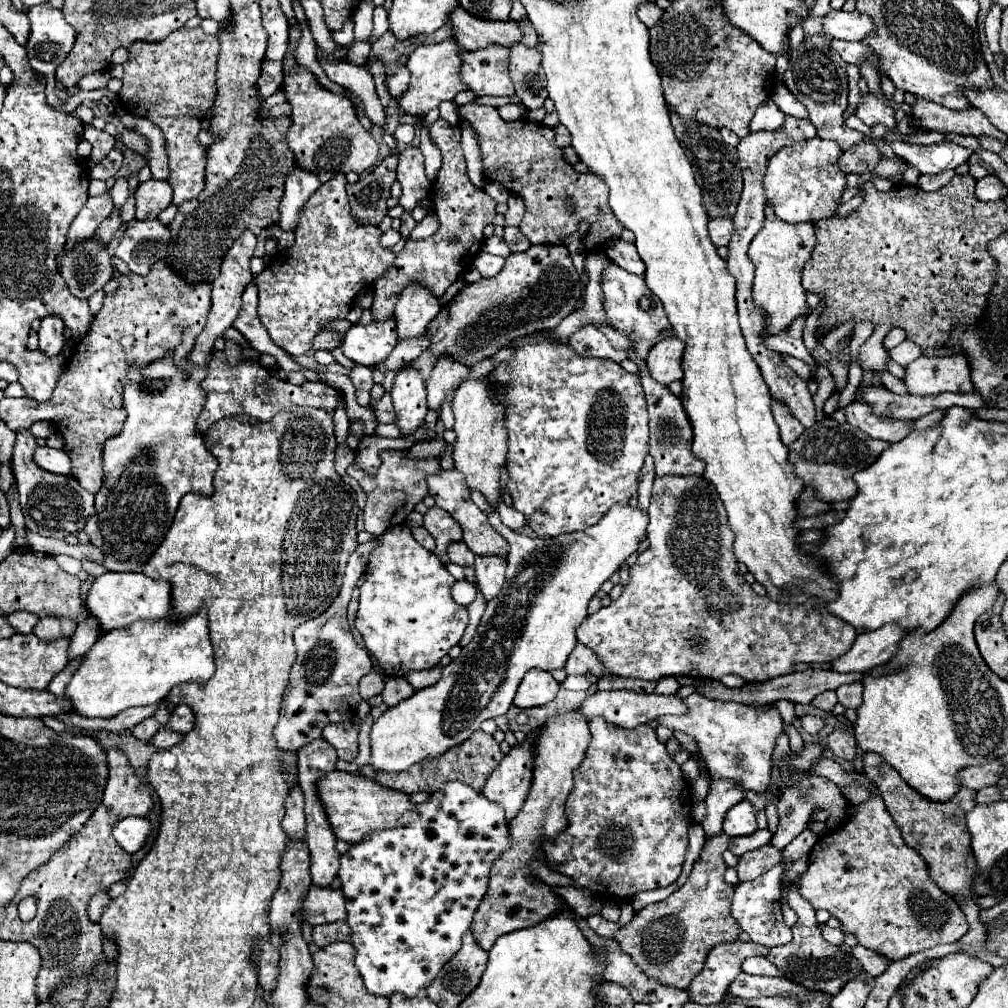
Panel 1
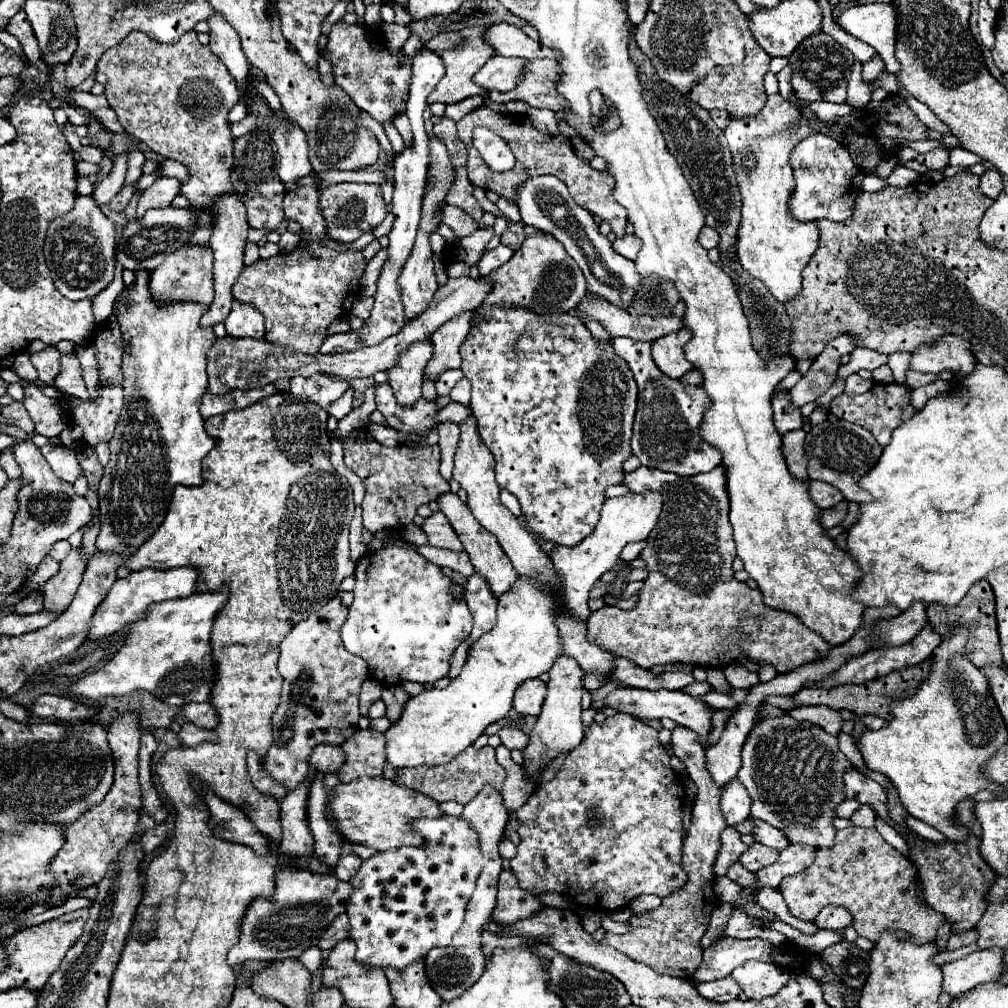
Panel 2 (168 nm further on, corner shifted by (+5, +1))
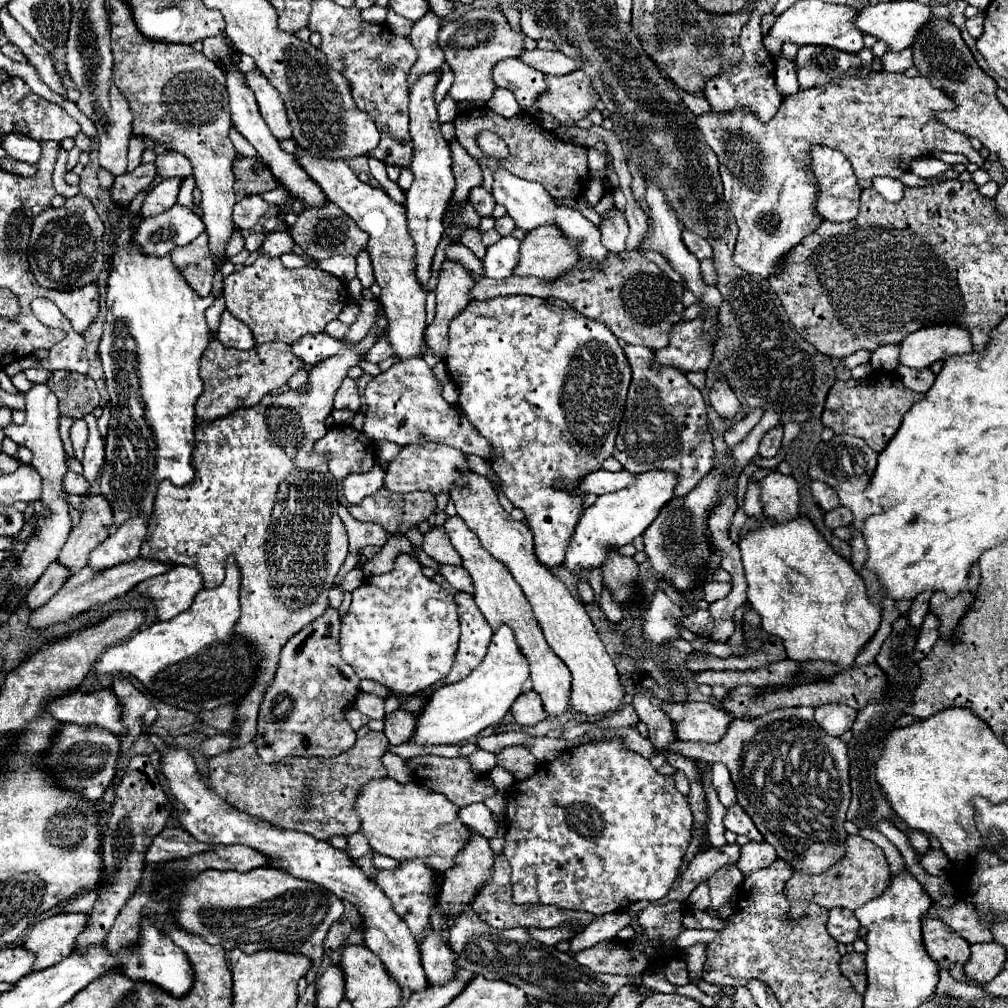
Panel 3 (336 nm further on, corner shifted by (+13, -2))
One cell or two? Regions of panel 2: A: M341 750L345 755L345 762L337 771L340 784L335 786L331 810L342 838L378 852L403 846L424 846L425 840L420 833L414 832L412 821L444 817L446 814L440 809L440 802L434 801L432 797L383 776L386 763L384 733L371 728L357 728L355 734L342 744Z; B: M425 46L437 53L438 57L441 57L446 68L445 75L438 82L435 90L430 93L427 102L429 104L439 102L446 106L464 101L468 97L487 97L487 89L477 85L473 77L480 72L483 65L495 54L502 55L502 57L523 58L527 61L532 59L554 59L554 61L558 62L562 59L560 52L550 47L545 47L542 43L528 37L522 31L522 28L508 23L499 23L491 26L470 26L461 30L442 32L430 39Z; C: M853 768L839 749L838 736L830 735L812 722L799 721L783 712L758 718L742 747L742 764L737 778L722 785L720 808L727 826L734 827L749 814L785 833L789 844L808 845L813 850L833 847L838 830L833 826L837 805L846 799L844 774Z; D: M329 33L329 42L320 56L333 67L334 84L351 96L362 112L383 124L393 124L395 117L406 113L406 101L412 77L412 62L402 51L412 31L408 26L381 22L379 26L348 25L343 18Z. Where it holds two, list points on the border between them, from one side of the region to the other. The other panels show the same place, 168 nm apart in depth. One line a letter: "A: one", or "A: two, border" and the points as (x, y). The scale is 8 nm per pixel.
A: two, border (382, 776), (364, 775), (347, 782), (340, 782)
B: two, border (488, 26), (485, 30), (485, 39), (496, 53)
C: two, border (737, 777), (750, 797), (750, 813)
D: two, border (379, 26), (386, 46), (392, 52), (401, 50)

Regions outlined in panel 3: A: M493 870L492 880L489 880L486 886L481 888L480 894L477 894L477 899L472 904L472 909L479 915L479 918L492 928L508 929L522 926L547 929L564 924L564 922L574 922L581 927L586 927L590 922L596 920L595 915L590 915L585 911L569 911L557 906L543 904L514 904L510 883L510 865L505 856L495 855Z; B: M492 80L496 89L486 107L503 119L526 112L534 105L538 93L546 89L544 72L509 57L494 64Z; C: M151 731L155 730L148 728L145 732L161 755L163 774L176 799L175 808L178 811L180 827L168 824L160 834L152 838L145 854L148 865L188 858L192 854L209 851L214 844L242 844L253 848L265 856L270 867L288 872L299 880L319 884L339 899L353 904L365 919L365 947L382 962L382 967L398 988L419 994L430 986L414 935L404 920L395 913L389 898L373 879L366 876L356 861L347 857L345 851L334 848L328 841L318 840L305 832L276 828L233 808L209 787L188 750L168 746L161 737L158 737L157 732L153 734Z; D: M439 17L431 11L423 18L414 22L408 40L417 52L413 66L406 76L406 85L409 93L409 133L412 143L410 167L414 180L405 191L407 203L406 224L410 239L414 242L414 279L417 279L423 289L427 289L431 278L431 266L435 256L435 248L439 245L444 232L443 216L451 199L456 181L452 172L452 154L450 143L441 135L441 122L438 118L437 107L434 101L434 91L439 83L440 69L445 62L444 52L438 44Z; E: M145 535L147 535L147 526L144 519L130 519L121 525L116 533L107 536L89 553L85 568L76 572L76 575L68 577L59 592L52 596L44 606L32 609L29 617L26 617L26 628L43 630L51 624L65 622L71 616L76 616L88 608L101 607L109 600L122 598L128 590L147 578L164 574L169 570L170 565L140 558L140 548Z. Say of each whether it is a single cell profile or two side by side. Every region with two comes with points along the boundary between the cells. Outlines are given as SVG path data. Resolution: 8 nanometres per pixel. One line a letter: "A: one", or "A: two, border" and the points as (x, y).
A: one
B: two, border (496, 88), (503, 87), (508, 89), (525, 111)
C: two, border (180, 827), (184, 828), (200, 842), (211, 845)
D: two, border (439, 69), (437, 68), (422, 75), (412, 85), (411, 90)
E: two, border (139, 557), (104, 570), (93, 570), (88, 566), (86, 567)

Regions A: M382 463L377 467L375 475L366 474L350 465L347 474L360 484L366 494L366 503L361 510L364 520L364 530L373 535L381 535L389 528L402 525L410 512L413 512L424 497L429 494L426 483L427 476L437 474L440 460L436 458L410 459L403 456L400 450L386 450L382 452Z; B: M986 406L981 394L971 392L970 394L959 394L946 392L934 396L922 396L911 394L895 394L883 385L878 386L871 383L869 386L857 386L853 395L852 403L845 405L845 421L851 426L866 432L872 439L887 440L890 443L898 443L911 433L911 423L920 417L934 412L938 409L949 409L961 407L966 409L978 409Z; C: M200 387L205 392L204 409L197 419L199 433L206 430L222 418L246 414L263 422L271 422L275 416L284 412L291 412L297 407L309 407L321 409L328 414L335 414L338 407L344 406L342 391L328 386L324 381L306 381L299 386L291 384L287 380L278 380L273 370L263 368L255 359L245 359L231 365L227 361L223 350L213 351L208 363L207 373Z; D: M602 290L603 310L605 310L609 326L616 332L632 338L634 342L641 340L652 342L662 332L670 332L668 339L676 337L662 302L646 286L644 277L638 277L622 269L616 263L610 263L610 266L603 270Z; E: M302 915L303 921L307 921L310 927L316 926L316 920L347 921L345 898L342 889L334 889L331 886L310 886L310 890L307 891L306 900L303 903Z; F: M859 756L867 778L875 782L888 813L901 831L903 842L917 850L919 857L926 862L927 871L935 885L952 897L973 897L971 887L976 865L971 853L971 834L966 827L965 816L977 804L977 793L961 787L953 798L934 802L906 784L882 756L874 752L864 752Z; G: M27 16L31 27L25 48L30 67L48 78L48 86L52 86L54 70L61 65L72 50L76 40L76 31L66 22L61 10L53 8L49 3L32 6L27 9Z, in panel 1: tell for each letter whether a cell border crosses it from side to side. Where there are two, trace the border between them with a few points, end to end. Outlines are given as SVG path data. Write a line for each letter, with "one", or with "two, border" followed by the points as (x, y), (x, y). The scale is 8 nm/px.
A: one
B: two, border (852, 401), (865, 403), (880, 417), (890, 417), (911, 422)
C: one
D: one
E: one
F: one
G: one

